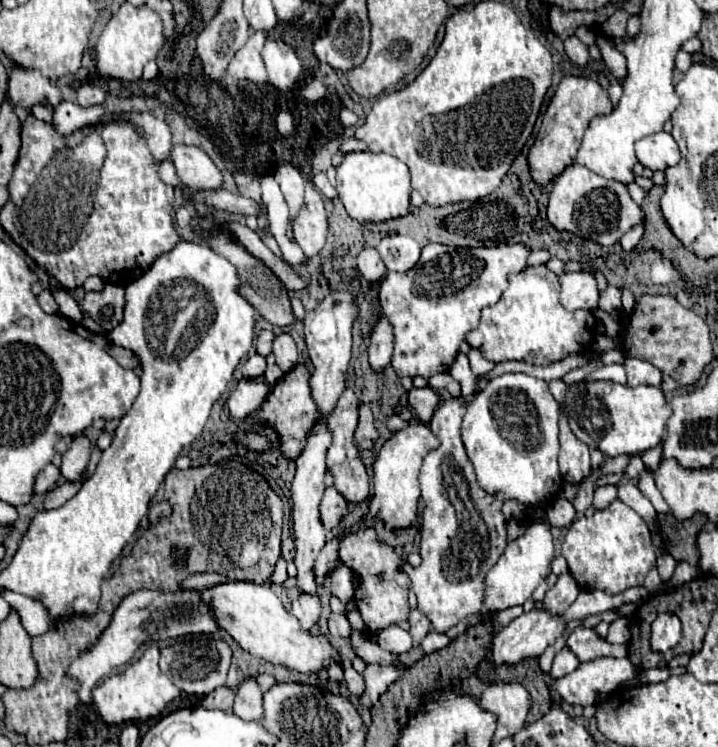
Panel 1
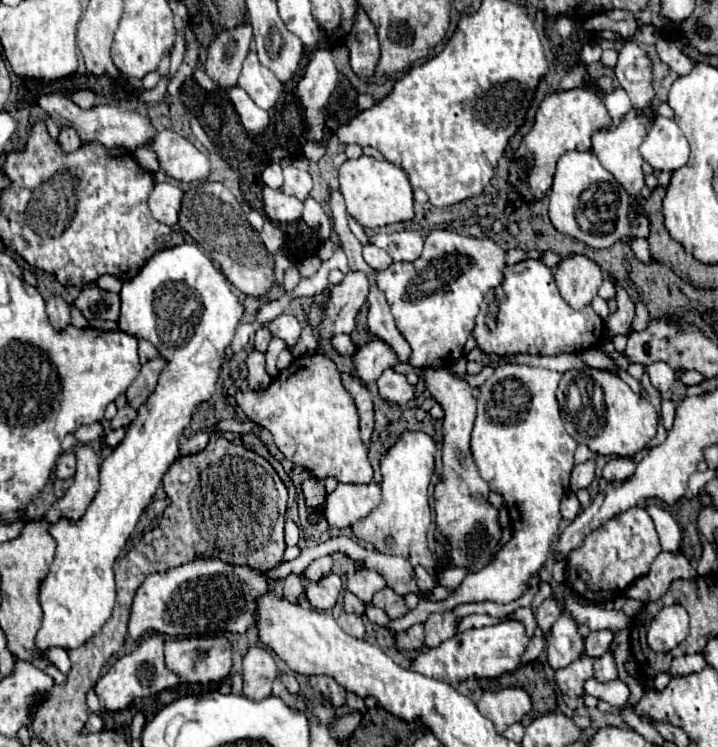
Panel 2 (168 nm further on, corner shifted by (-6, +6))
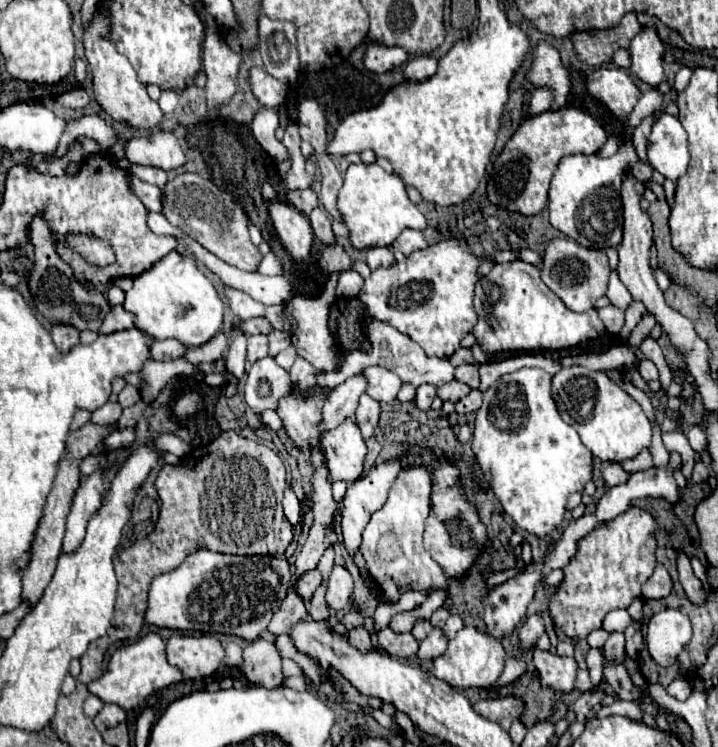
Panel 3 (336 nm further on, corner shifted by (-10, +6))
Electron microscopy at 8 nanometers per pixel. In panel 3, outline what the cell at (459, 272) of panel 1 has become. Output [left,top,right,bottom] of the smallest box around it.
[358,238,480,358]

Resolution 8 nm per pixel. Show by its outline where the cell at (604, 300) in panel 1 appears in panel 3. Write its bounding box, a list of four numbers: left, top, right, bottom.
[598,304,624,334]

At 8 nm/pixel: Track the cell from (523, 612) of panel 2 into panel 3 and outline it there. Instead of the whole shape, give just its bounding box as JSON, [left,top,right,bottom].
[532,648,578,692]

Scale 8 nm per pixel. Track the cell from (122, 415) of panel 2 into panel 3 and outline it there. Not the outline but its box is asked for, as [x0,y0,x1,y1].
[118,384,140,408]

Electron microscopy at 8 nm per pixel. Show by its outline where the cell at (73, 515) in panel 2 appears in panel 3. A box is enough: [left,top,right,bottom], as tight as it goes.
[62,470,104,552]

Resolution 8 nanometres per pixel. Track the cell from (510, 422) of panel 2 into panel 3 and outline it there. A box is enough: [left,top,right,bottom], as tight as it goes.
[472,368,592,538]

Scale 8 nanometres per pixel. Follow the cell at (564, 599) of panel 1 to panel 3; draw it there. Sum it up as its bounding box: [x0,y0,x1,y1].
[518,614,544,650]

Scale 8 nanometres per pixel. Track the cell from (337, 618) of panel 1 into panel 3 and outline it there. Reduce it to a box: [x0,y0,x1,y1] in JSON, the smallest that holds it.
[348,626,372,652]

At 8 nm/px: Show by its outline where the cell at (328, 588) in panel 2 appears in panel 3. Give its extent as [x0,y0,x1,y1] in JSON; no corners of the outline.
[326,566,352,610]

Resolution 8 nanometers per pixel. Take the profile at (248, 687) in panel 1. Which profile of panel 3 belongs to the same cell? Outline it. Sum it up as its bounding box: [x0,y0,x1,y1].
[242,638,284,688]

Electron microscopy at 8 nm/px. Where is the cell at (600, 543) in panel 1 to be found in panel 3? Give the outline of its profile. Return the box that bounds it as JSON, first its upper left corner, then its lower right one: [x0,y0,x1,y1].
[550,506,658,638]

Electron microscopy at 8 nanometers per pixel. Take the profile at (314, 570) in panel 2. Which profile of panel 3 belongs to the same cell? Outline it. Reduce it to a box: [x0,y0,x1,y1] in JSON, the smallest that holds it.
[296,570,322,600]

